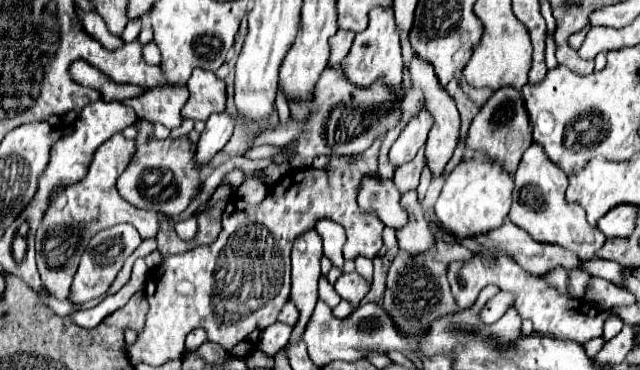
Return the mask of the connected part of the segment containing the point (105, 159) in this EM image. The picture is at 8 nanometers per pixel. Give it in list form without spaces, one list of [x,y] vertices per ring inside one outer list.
[[[114,134],[94,152],[88,172],[82,180],[74,184],[58,186],[52,192],[50,204],[36,232],[36,262],[38,262],[40,278],[52,296],[60,300],[68,298],[72,276],[78,268],[80,256],[84,254],[90,238],[96,232],[110,228],[114,224],[126,222],[126,224],[132,224],[142,234],[142,238],[154,238],[160,230],[162,220],[174,226],[174,220],[170,216],[162,212],[152,212],[152,210],[140,210],[118,194],[116,180],[126,168],[126,162],[130,162],[132,152],[134,152],[134,140],[126,140],[122,134]]]

